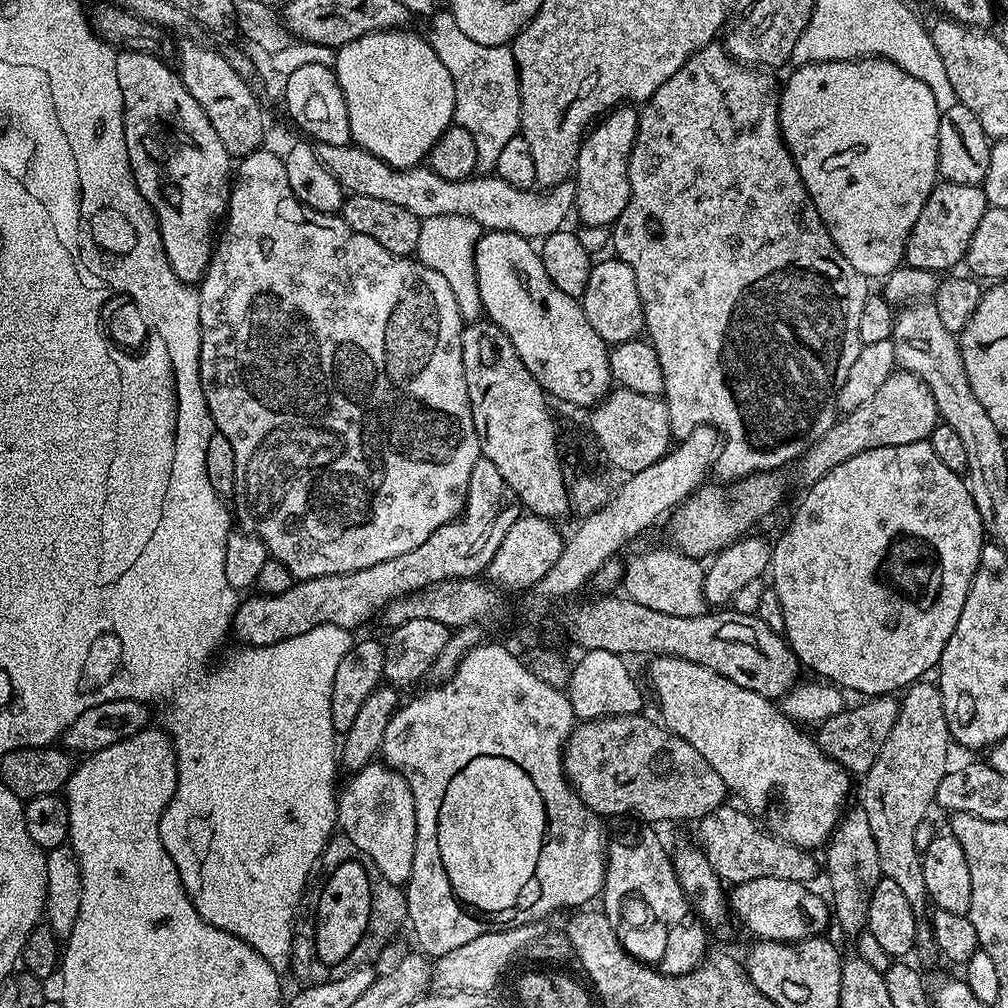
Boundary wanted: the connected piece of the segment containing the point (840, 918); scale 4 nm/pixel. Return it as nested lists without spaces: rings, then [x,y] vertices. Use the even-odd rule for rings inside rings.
[[[852,806],[840,817],[840,823],[828,839],[828,888],[832,891],[830,908],[834,920],[841,924],[852,938],[856,938],[868,927],[870,897],[874,895],[874,886],[882,878],[878,862],[878,846],[874,846],[874,833],[870,831],[870,822],[866,822],[863,808]]]

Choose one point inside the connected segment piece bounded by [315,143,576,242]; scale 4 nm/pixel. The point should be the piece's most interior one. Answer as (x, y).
(495, 205)

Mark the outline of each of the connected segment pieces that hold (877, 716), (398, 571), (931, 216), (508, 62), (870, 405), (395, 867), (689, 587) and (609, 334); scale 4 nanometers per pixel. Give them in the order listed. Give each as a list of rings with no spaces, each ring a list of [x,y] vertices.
[[[895,695],[873,696],[860,703],[864,704],[845,707],[837,716],[823,721],[818,728],[820,733],[814,736],[820,749],[849,774],[863,774],[874,766],[874,758],[878,758],[886,738],[890,738],[890,730],[894,730],[894,722],[900,717],[900,700]]]
[[[481,458],[478,462],[474,462],[474,470],[470,474],[468,501],[464,503],[462,515],[452,523],[444,524],[438,530],[434,530],[434,534],[430,534],[430,538],[426,538],[422,546],[414,550],[406,550],[406,554],[398,554],[398,558],[386,558],[386,562],[378,562],[378,566],[366,566],[366,570],[297,580],[288,590],[273,596],[253,594],[254,596],[249,600],[241,602],[240,609],[235,609],[230,629],[231,635],[233,637],[236,635],[241,640],[239,643],[244,646],[271,648],[272,645],[286,638],[298,638],[323,624],[356,630],[359,624],[364,624],[367,620],[375,621],[380,611],[390,602],[394,602],[394,598],[402,598],[406,594],[417,592],[426,586],[434,586],[438,582],[479,577],[494,558],[498,546],[502,546],[502,538],[506,538],[506,530],[510,530],[510,526],[514,526],[514,522],[521,515],[520,499],[516,497],[514,490],[510,490],[510,486],[506,486],[506,478],[498,474],[494,462]]]
[[[937,183],[930,198],[926,198],[926,206],[922,206],[922,214],[918,214],[918,222],[914,222],[914,230],[904,247],[904,264],[919,272],[933,274],[952,270],[947,268],[963,261],[970,238],[974,238],[974,230],[978,230],[978,222],[982,222],[982,214],[986,214],[989,207],[984,189],[979,184]]]
[[[440,11],[431,15],[426,39],[438,54],[438,58],[442,58],[442,66],[450,70],[450,78],[454,78],[455,123],[470,130],[474,138],[477,169],[495,169],[498,154],[506,147],[506,142],[510,142],[510,138],[518,135],[520,130],[520,83],[514,54],[511,47],[503,44],[482,46],[482,42],[466,38],[452,12]]]
[[[894,370],[863,406],[843,413],[836,424],[826,430],[823,438],[809,446],[800,457],[798,467],[808,482],[815,482],[834,470],[834,466],[842,466],[842,462],[858,454],[866,454],[866,450],[878,450],[882,446],[906,446],[910,442],[928,440],[939,420],[934,394],[930,394],[926,382],[909,372]]]
[[[383,762],[367,764],[365,768],[359,768],[357,772],[347,777],[344,788],[339,789],[336,802],[336,818],[339,831],[348,835],[348,840],[361,852],[369,865],[377,867],[382,876],[396,885],[407,885],[414,858],[418,855],[418,837],[416,834],[416,811],[414,810],[414,794],[410,794],[410,786],[404,781],[399,772],[389,768]]]
[[[675,547],[652,548],[632,556],[622,568],[622,588],[629,600],[662,614],[674,614],[678,618],[702,616],[706,611],[704,598],[705,565],[695,556],[676,551]]]
[[[618,258],[611,259],[597,259],[593,263],[590,270],[590,282],[586,282],[586,290],[582,297],[586,322],[590,322],[590,326],[594,326],[594,330],[598,330],[598,338],[602,338],[604,343],[609,346],[635,340],[645,331],[644,303],[638,294],[638,282],[634,282],[634,270],[630,270],[630,266],[626,266],[626,262],[622,262]]]

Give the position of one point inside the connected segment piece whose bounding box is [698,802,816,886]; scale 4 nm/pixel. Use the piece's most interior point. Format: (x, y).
(739, 852)

